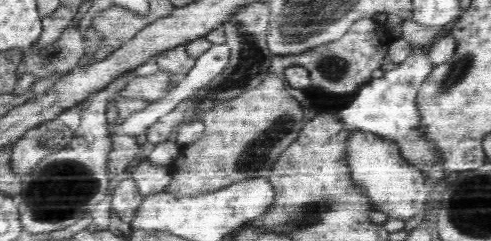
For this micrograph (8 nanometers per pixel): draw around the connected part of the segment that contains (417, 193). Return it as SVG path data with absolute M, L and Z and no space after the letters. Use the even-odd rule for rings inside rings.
M355 132L350 137L348 151L350 151L349 162L354 180L371 196L371 200L373 200L373 204L375 204L379 212L387 214L389 219L398 218L404 221L424 209L423 207L427 202L428 183L419 170L409 168L409 166L403 162L400 151L397 150L391 142L387 142L387 140L383 140L380 136L369 132Z

